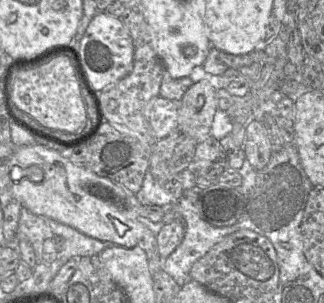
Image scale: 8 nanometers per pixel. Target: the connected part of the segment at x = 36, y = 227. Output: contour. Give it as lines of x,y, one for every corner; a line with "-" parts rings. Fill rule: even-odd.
22,207
20,211
17,232
22,233
33,248
37,265
42,263
42,244
46,239
52,239
54,234
45,222
43,216
31,213

